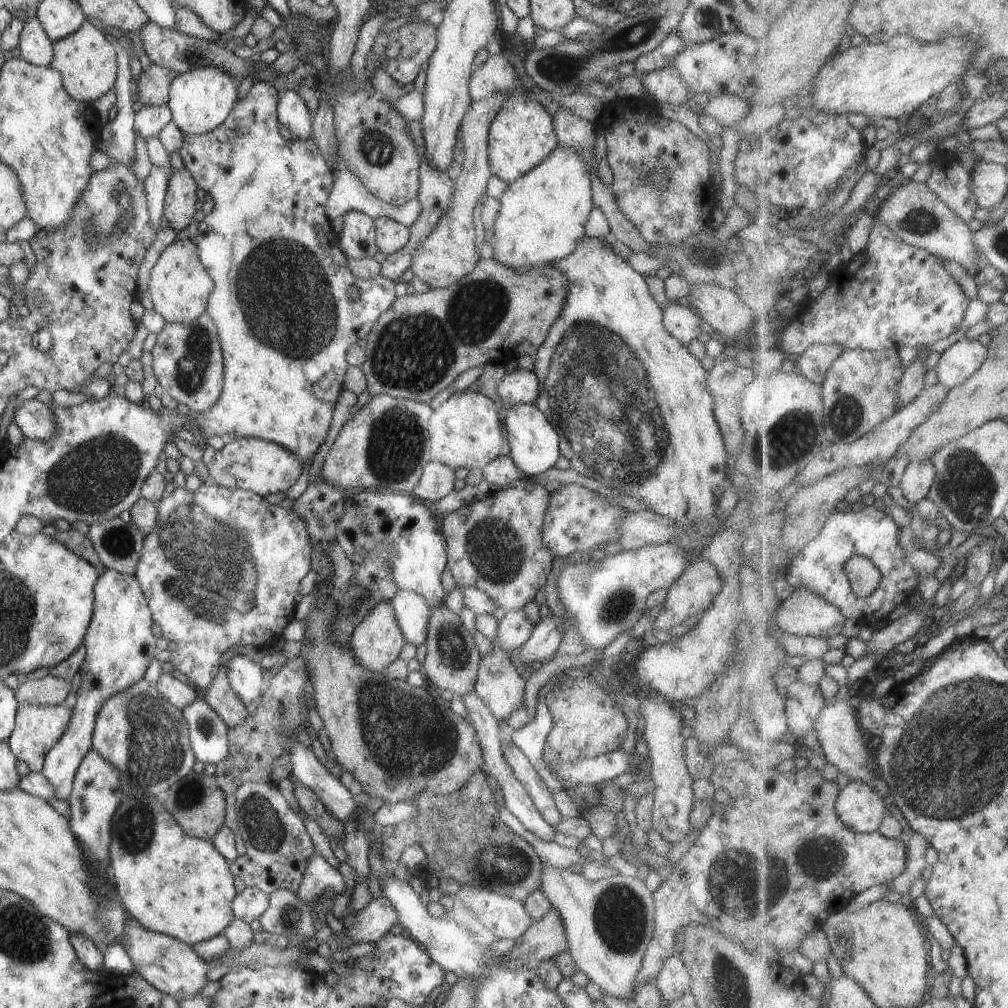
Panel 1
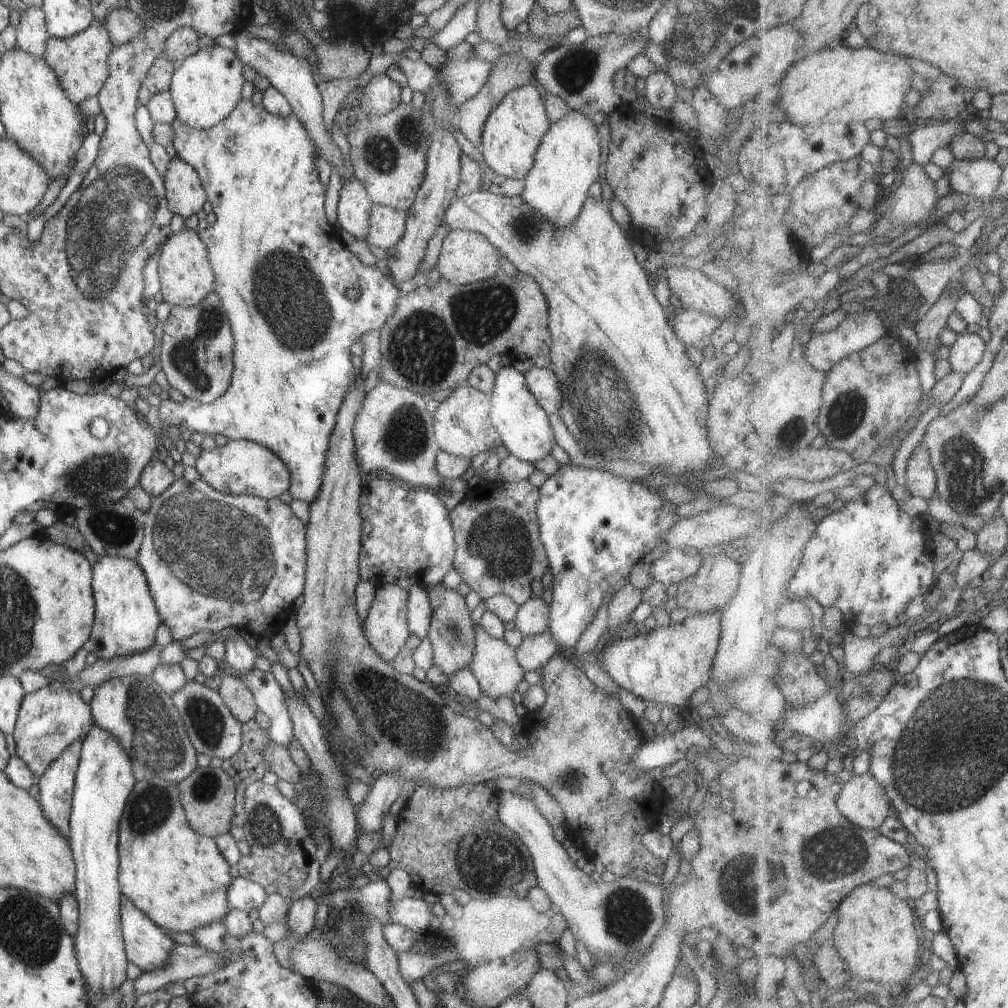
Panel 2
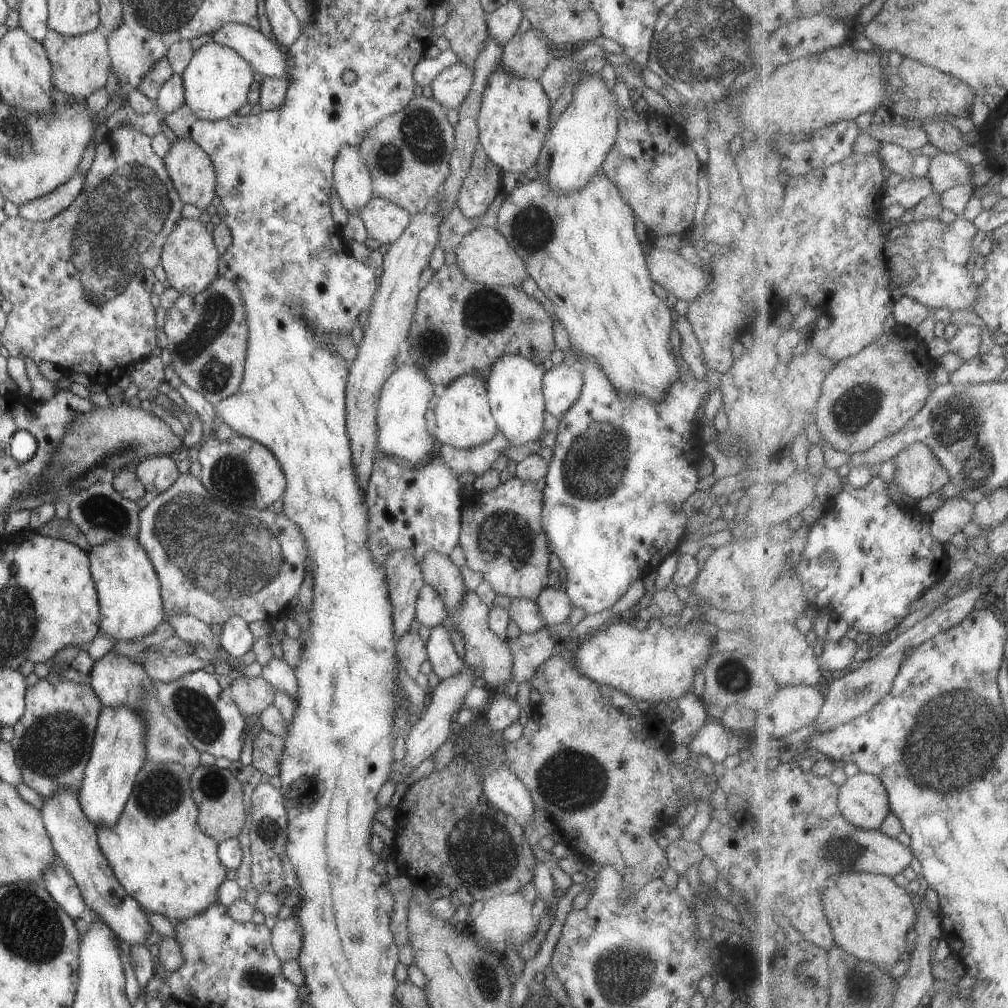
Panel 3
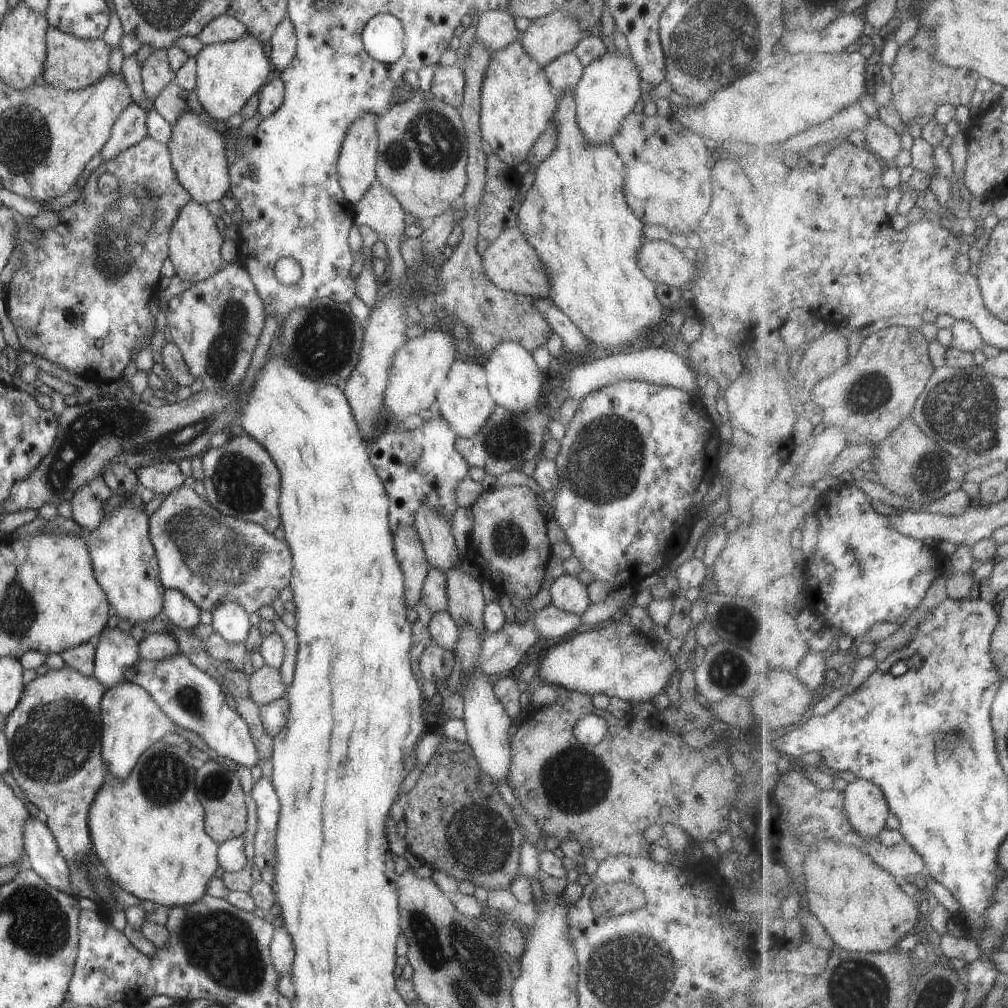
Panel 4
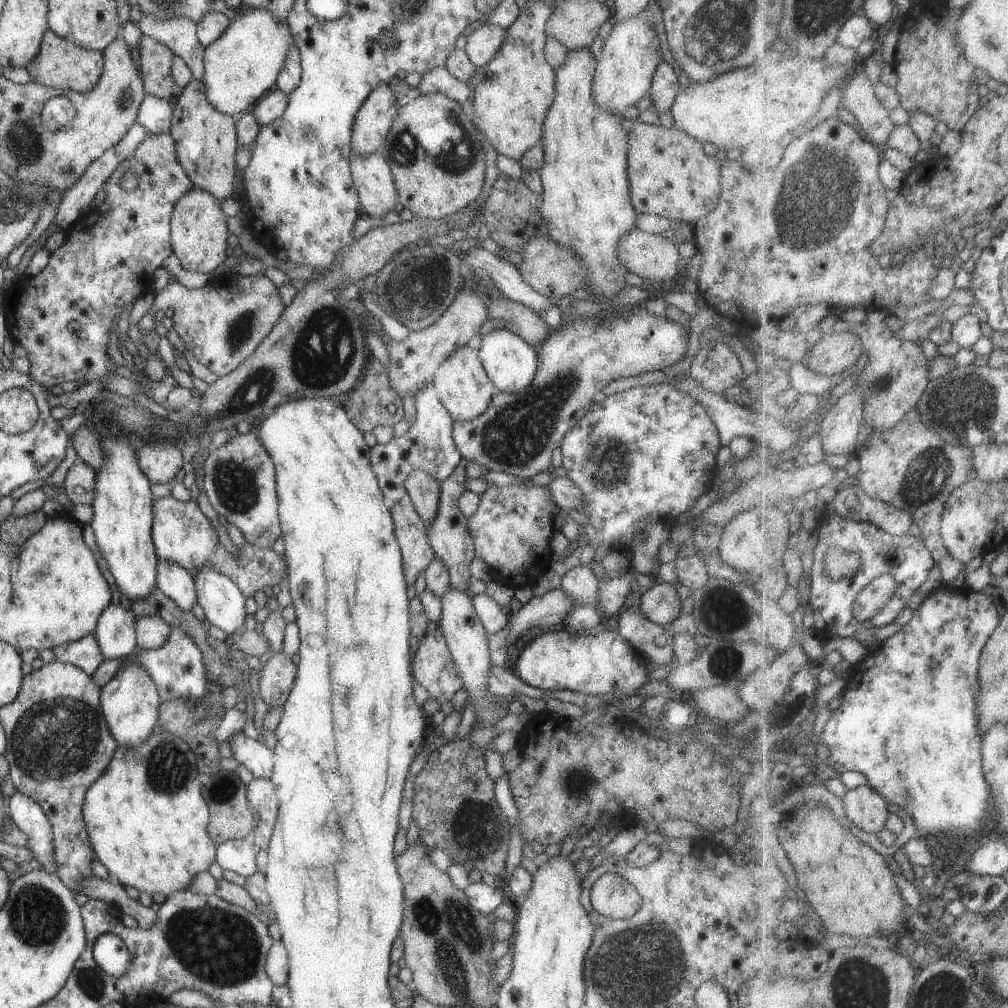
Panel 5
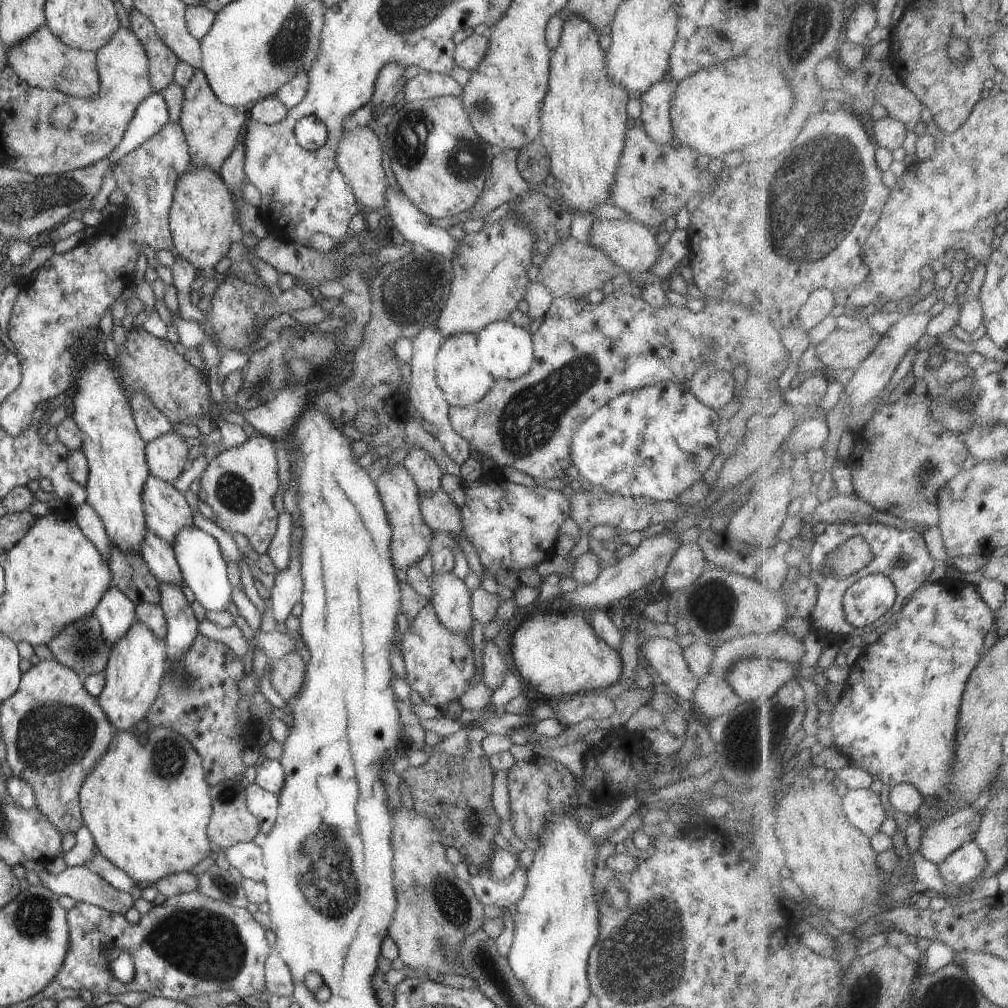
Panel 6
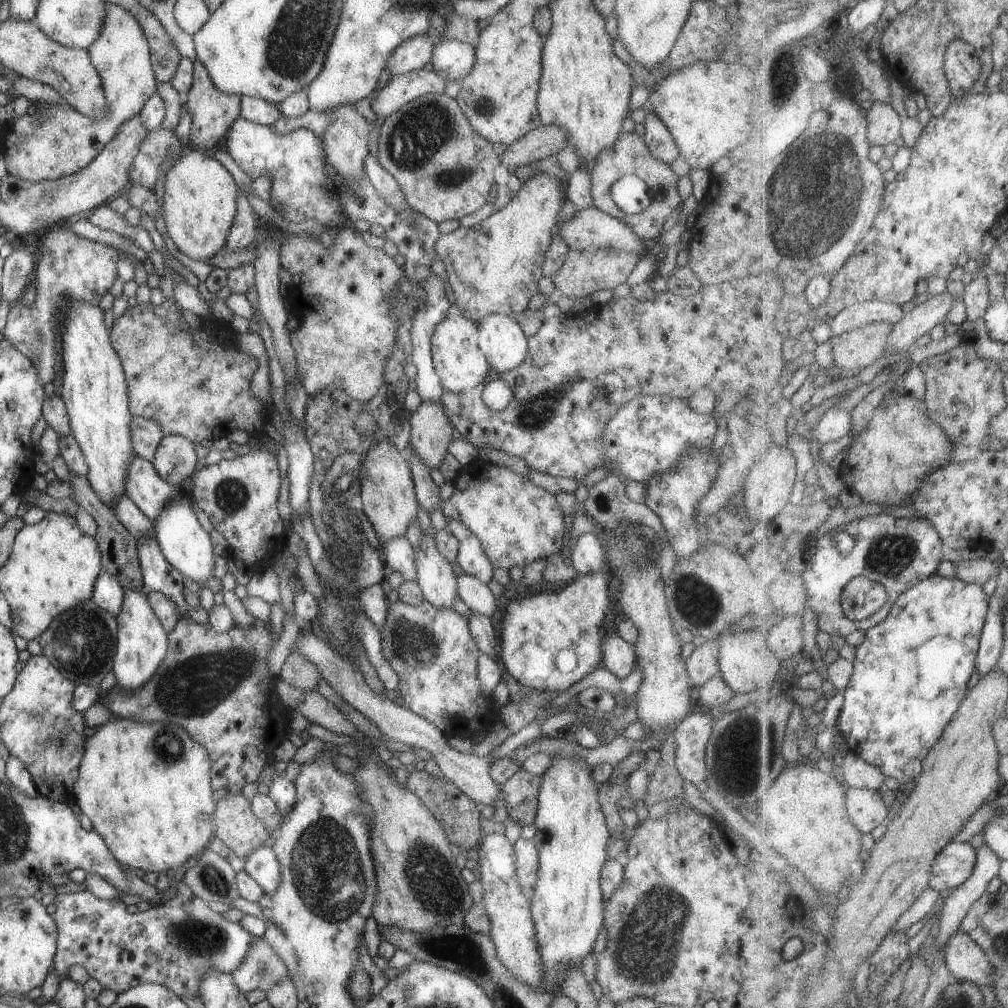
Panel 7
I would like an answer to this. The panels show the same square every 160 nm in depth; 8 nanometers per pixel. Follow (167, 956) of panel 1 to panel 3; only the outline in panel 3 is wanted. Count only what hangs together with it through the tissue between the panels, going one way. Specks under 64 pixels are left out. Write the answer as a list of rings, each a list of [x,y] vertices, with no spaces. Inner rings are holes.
[[[60,789],[56,795],[43,802],[40,813],[52,849],[57,860],[75,881],[83,897],[86,910],[90,909],[96,912],[116,937],[123,939],[130,946],[144,944],[145,936],[152,928],[147,922],[141,906],[125,892],[111,870],[110,864],[100,851],[96,839],[96,828],[82,813],[77,791]]]

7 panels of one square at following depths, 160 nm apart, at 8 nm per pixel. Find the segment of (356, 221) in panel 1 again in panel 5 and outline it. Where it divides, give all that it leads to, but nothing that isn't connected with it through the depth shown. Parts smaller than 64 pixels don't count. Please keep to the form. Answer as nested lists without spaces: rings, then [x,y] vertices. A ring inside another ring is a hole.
[[[381,83],[369,91],[355,113],[350,132],[350,148],[360,155],[379,150],[397,112],[395,94]]]

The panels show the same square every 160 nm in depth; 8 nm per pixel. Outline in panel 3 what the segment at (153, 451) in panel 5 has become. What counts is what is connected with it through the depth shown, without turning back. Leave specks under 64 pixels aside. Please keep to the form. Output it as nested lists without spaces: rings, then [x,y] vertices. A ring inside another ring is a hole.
[[[165,455],[145,457],[134,469],[146,494],[150,496],[169,488],[179,474],[173,456]]]

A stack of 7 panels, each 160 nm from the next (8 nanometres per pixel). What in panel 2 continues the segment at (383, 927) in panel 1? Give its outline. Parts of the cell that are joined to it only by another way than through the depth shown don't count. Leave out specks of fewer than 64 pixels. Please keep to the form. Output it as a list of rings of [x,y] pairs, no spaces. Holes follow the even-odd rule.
[[[405,896],[388,908],[388,923],[406,926],[415,932],[421,932],[428,927],[431,916],[431,905],[423,899],[415,900],[411,896]]]

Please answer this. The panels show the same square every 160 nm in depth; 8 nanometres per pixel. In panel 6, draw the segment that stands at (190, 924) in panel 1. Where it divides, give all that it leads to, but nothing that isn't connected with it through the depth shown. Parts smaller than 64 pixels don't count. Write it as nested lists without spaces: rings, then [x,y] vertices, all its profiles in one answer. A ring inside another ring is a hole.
[[[151,726],[142,732],[134,728],[114,730],[105,752],[79,789],[78,803],[83,824],[91,833],[97,852],[137,884],[155,883],[165,875],[186,872],[214,852],[206,833],[211,801],[202,760],[186,737],[177,731]]]

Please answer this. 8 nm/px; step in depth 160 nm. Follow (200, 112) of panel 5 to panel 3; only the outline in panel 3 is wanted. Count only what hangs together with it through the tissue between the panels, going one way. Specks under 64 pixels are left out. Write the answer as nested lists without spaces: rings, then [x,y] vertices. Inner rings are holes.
[[[176,138],[162,158],[183,204],[205,210],[216,195],[216,174],[209,157],[186,138]]]

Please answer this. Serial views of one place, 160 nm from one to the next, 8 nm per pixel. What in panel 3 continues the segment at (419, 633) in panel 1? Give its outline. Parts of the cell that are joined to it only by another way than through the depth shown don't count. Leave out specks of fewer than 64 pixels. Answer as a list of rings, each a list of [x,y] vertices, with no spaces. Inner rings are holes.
[[[424,583],[417,593],[414,613],[417,622],[430,627],[430,630],[446,618],[446,610],[441,597],[427,583]]]

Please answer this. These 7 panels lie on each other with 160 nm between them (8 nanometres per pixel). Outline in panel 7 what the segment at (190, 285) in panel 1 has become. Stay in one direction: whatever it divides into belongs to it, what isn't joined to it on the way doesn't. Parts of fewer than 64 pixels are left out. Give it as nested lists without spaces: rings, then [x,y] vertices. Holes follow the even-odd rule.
[[[195,149],[179,157],[164,178],[161,206],[166,234],[181,254],[200,261],[212,257],[223,248],[236,213],[235,181],[217,160]]]

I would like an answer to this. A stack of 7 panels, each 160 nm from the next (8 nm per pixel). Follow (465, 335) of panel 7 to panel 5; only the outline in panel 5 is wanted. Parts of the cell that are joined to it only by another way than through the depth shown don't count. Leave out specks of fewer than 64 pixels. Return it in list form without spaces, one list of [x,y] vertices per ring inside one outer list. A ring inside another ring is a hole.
[[[466,345],[450,352],[434,370],[433,385],[438,392],[438,399],[453,421],[466,421],[475,418],[485,410],[491,397],[498,391],[487,378],[482,367],[478,351]]]

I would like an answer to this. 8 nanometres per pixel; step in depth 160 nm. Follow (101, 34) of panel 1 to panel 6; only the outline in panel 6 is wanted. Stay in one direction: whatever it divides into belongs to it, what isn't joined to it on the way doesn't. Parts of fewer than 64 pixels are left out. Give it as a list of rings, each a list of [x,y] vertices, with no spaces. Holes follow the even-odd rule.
[[[45,26],[36,28],[24,41],[6,50],[6,64],[29,86],[55,89],[80,99],[93,99],[98,94],[99,81],[95,51],[71,48],[55,38]]]

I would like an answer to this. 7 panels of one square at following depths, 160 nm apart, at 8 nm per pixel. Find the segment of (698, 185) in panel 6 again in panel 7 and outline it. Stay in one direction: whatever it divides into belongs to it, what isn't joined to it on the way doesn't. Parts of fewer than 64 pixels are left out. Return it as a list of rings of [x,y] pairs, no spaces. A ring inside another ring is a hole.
[[[621,131],[612,145],[606,146],[596,159],[590,170],[590,195],[593,199],[592,206],[598,208],[601,212],[615,217],[629,227],[637,238],[651,244],[657,242],[662,229],[661,225],[665,218],[674,208],[680,208],[681,198],[675,189],[675,182],[679,178],[670,170],[669,166],[660,160],[654,159],[647,150],[647,145],[642,137],[636,135],[633,131],[626,133]],[[632,174],[643,180],[651,192],[651,202],[649,206],[637,214],[628,215],[617,208],[610,195],[610,188],[620,176]]]

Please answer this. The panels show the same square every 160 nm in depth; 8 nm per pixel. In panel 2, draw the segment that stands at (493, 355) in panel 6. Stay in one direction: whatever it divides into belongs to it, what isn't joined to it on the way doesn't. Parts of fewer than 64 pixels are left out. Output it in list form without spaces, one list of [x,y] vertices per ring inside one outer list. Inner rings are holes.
[[[510,360],[504,361],[494,376],[494,390],[491,396],[489,418],[495,427],[501,444],[519,460],[533,463],[549,454],[555,444],[553,430],[549,425],[547,413],[537,404],[533,394],[527,388],[524,374],[515,370]]]

